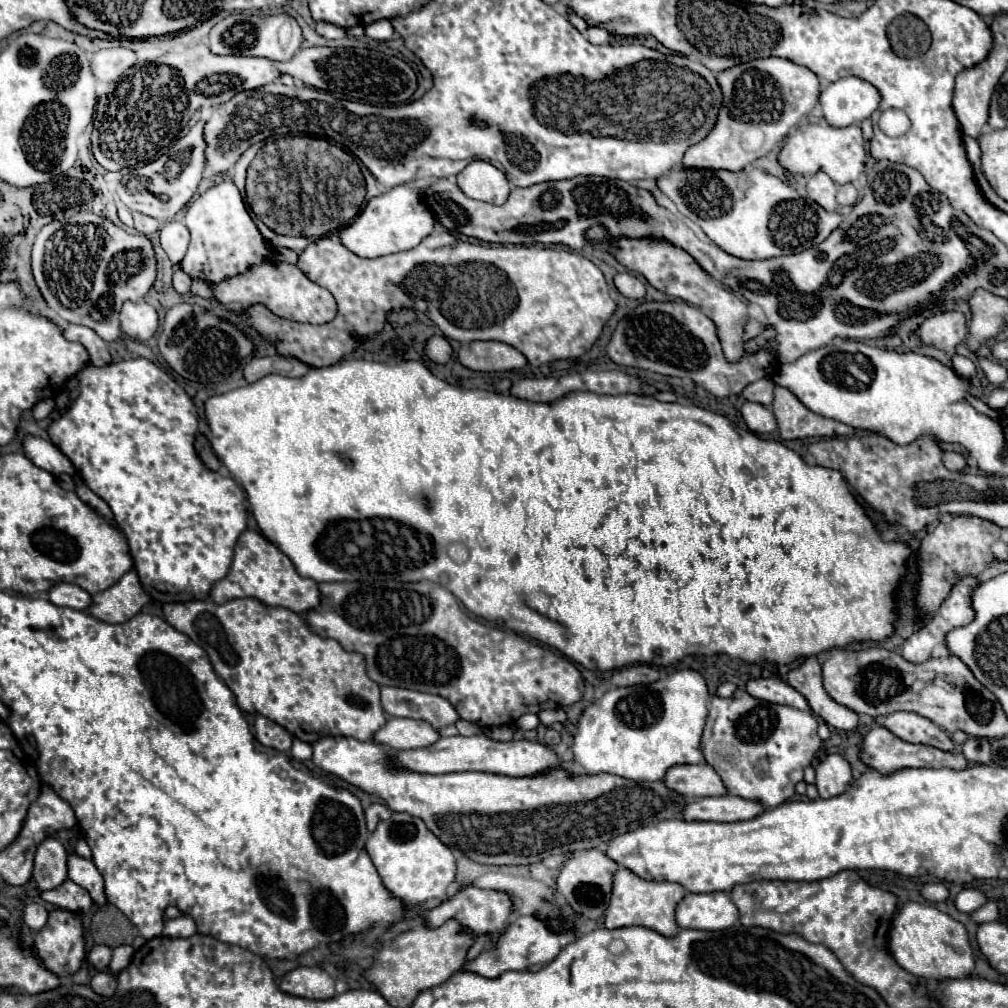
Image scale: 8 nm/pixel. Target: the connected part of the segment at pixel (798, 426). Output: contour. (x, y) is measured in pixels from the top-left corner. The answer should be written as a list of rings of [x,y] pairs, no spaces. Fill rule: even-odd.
[[[780,386],[780,392],[774,392],[772,410],[779,423],[779,433],[783,439],[805,439],[805,437],[833,437],[833,435],[853,435],[855,429],[847,427],[841,421],[817,415],[809,411],[790,390]]]

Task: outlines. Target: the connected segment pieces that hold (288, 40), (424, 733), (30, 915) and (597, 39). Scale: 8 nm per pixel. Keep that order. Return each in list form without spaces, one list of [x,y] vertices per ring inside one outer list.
[[[233,13],[221,19],[209,33],[209,49],[215,55],[249,55],[273,61],[287,61],[299,51],[299,47],[301,47],[301,29],[297,21],[289,15],[255,17],[247,13]]]
[[[391,717],[387,723],[373,735],[373,743],[385,745],[393,751],[399,749],[419,749],[435,743],[439,733],[427,721]]]
[[[27,903],[23,909],[23,921],[29,925],[31,931],[37,931],[47,921],[47,909],[43,905],[37,905],[37,903]]]
[[[589,27],[587,29],[587,39],[589,39],[589,43],[593,43],[593,45],[607,45],[609,43],[609,31],[603,31],[601,27]]]

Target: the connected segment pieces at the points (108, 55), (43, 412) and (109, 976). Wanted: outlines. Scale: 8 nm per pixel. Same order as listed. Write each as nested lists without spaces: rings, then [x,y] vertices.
[[[117,47],[117,49],[103,49],[91,57],[91,69],[95,77],[103,79],[117,79],[127,67],[135,65],[137,57],[133,51]]]
[[[44,399],[39,401],[32,408],[32,415],[34,418],[47,418],[49,414],[54,410],[55,402],[53,399]]]
[[[99,971],[93,979],[91,979],[91,989],[99,995],[113,995],[117,987],[117,979],[113,973],[109,971]]]

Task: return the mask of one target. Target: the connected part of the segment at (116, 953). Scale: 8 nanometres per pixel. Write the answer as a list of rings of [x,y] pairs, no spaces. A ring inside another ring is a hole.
[[[119,945],[119,947],[115,947],[113,949],[113,959],[111,959],[111,971],[117,975],[127,963],[129,963],[129,959],[131,959],[131,955],[133,955],[133,947],[131,945]]]

